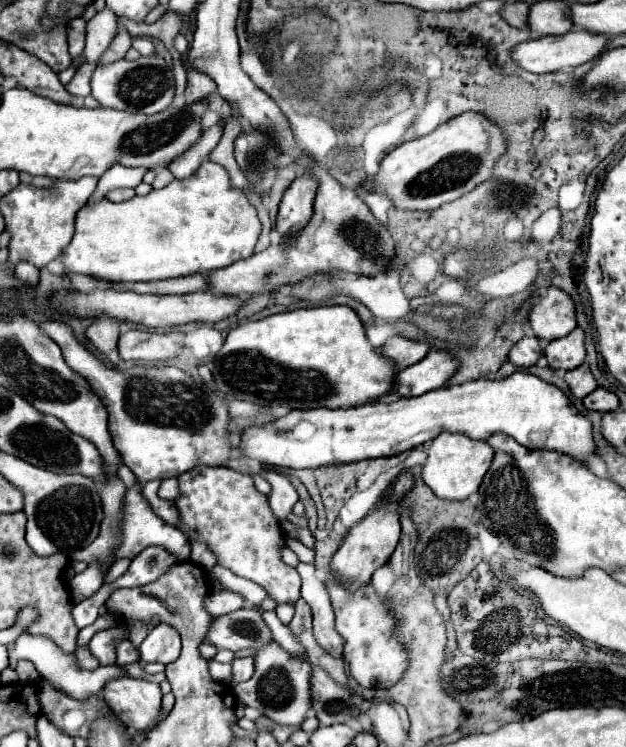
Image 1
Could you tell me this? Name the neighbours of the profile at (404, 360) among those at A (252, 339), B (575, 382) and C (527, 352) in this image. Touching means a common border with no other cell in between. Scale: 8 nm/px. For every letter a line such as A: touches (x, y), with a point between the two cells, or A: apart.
A: touches (387, 360)
B: apart
C: apart

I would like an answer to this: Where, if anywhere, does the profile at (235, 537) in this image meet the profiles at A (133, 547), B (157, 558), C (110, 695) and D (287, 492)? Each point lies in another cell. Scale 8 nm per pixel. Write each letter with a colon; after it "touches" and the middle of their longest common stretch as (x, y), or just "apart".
A: touches (184, 532)
B: apart
C: apart
D: touches (271, 509)

